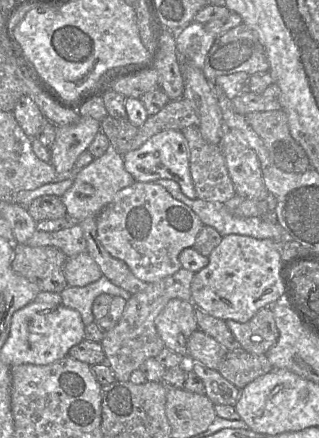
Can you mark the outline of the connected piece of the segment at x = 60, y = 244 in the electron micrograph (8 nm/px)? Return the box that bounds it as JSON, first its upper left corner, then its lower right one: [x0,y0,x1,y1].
[26,222,87,257]

